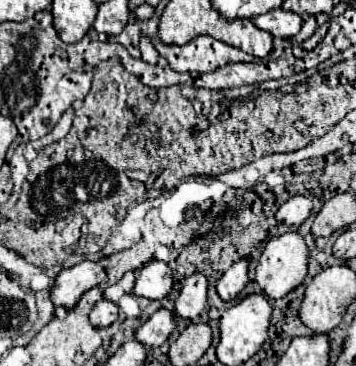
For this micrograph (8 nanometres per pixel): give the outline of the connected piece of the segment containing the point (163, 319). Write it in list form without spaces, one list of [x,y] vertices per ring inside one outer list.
[[[159,309],[151,315],[151,319],[147,323],[143,323],[137,333],[135,339],[147,347],[161,347],[169,335],[175,331],[177,323],[175,323],[175,315],[167,309]]]

